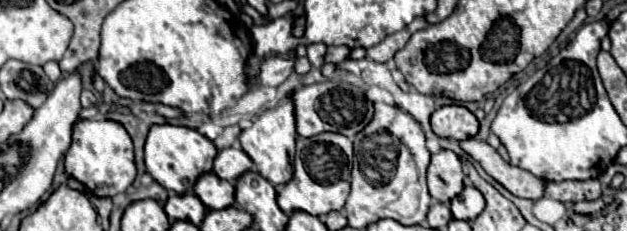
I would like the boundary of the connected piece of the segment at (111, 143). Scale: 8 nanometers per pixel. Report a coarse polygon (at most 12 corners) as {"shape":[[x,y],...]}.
{"shape":[[77,120],[65,170],[95,196],[125,192],[133,142],[115,120]]}

